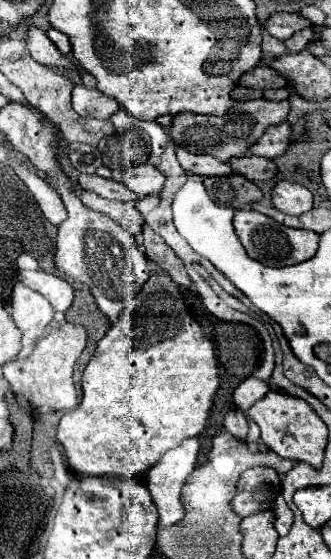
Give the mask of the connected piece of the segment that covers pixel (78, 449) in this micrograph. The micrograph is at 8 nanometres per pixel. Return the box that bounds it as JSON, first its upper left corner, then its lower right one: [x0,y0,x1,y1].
[58,273,218,477]

